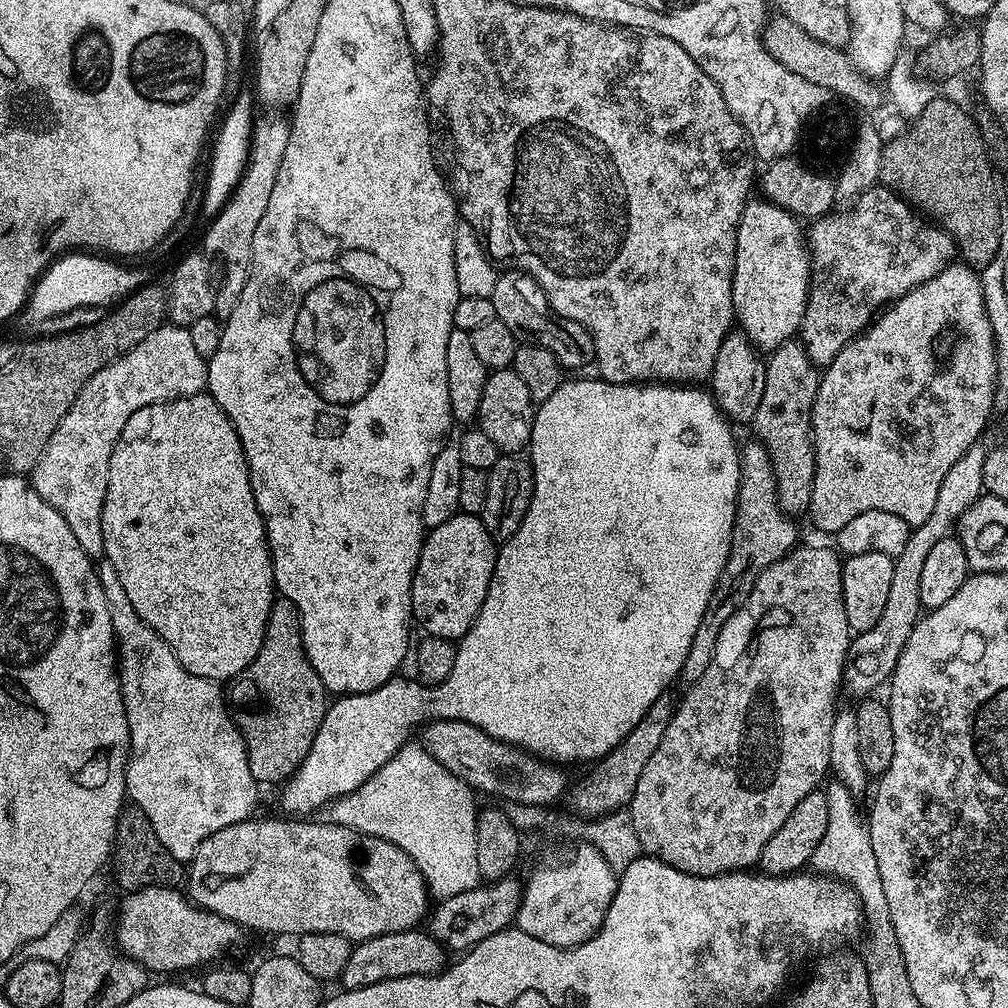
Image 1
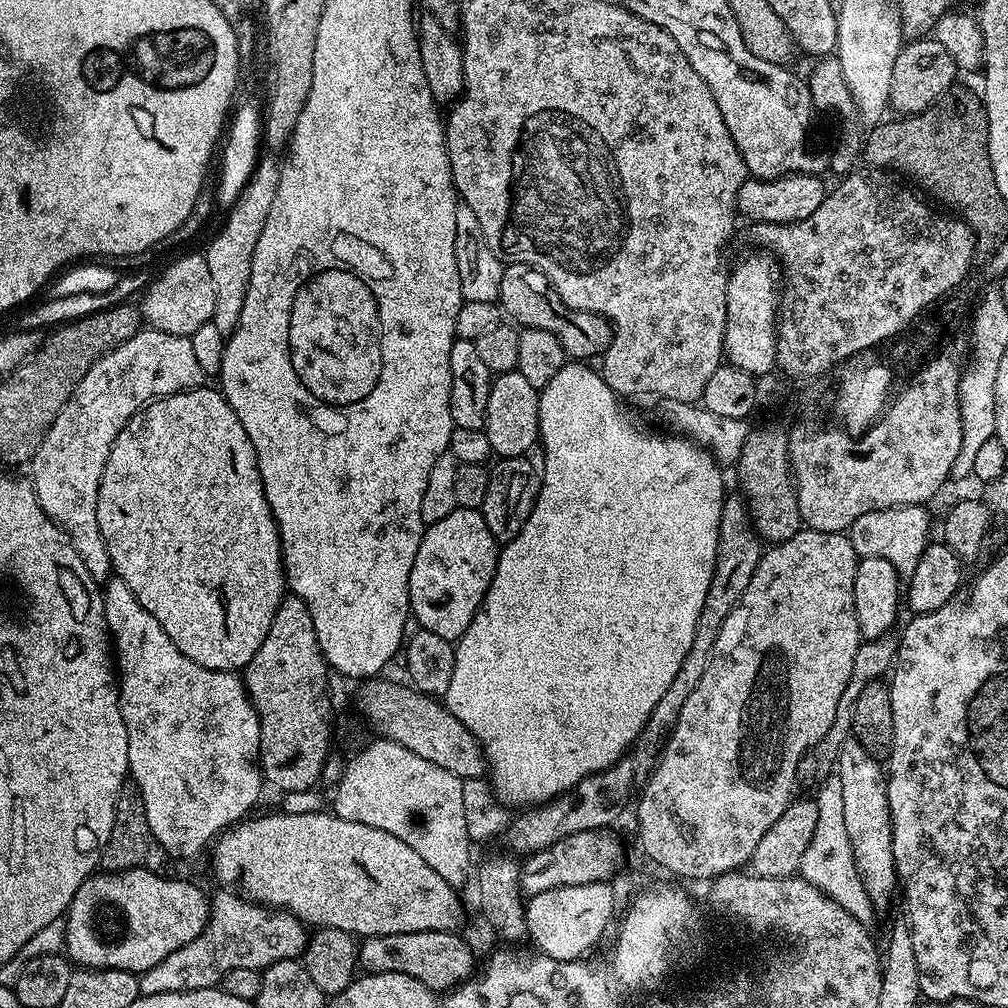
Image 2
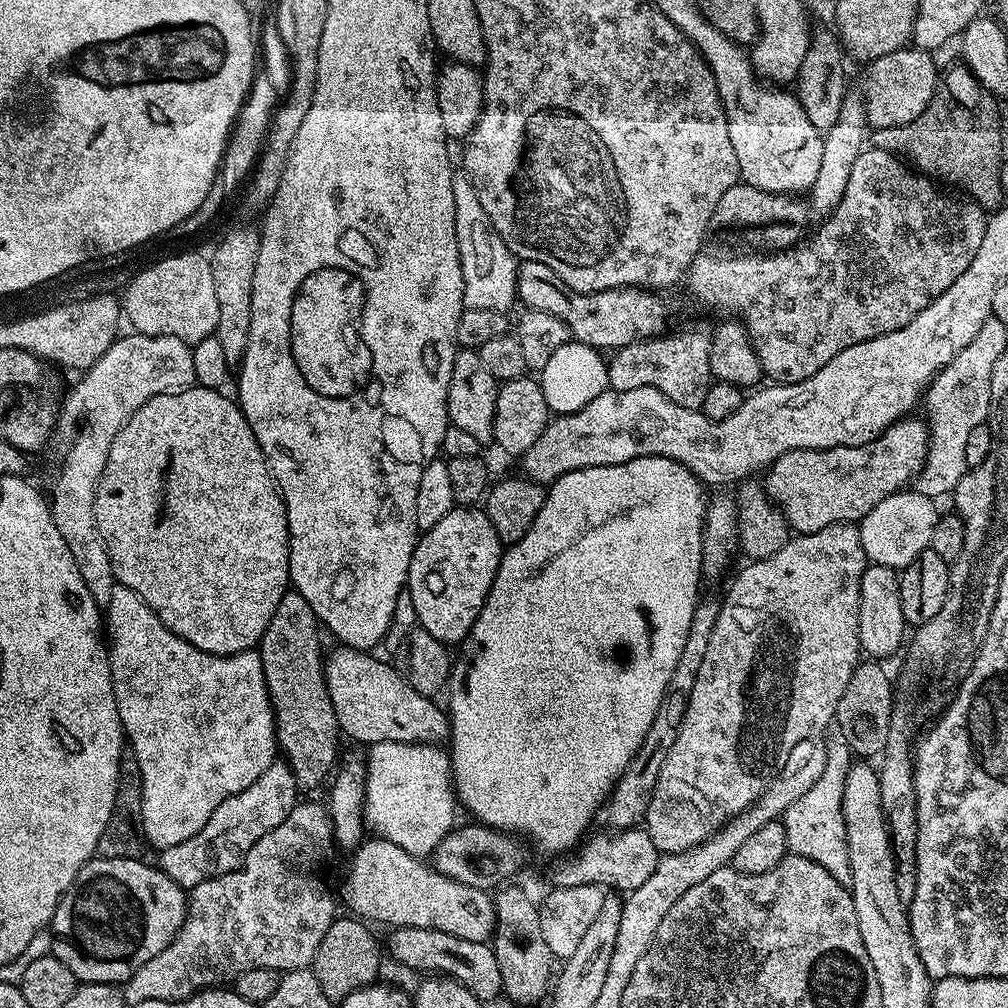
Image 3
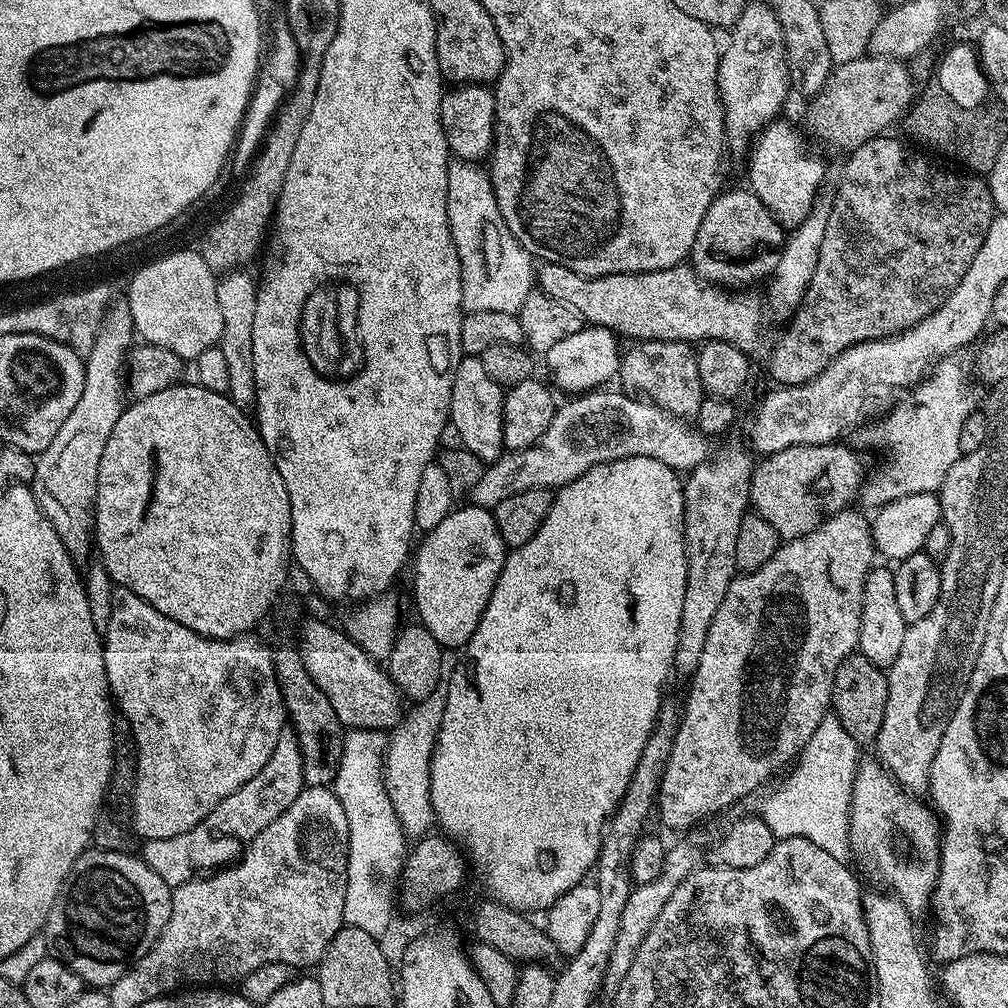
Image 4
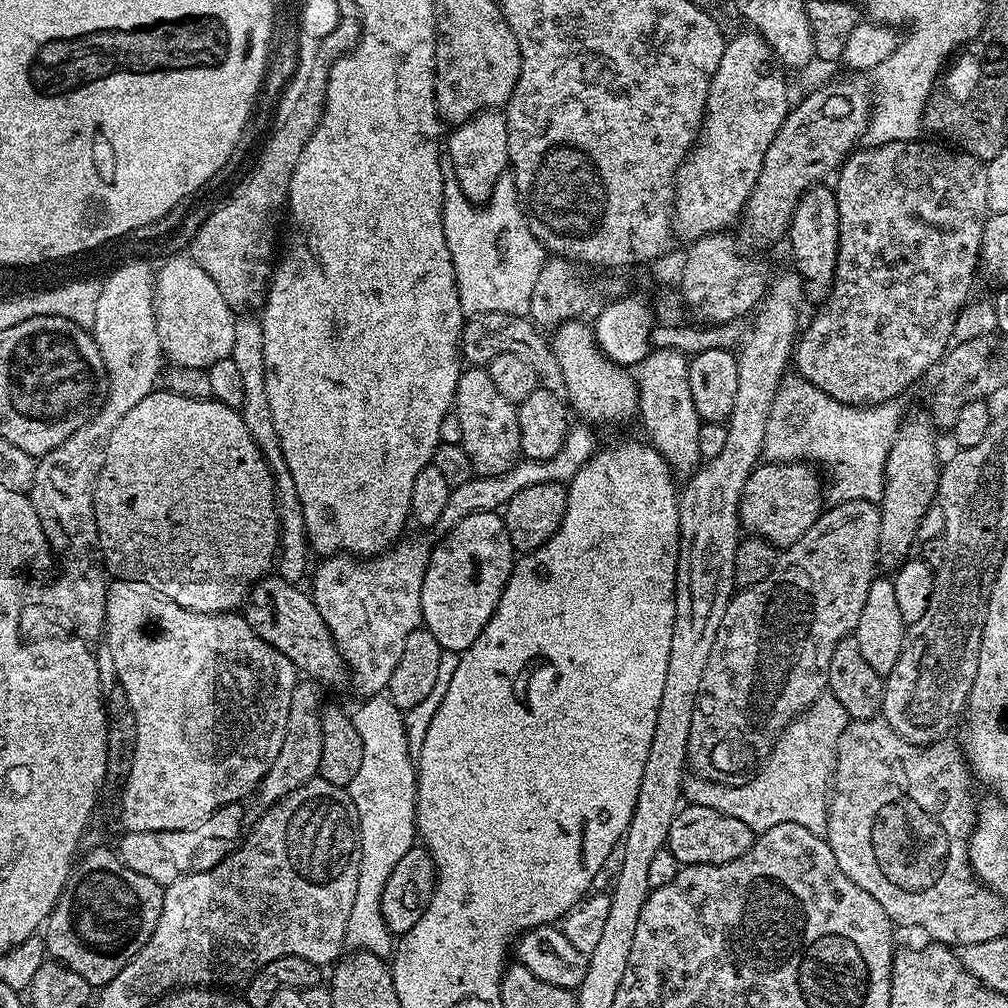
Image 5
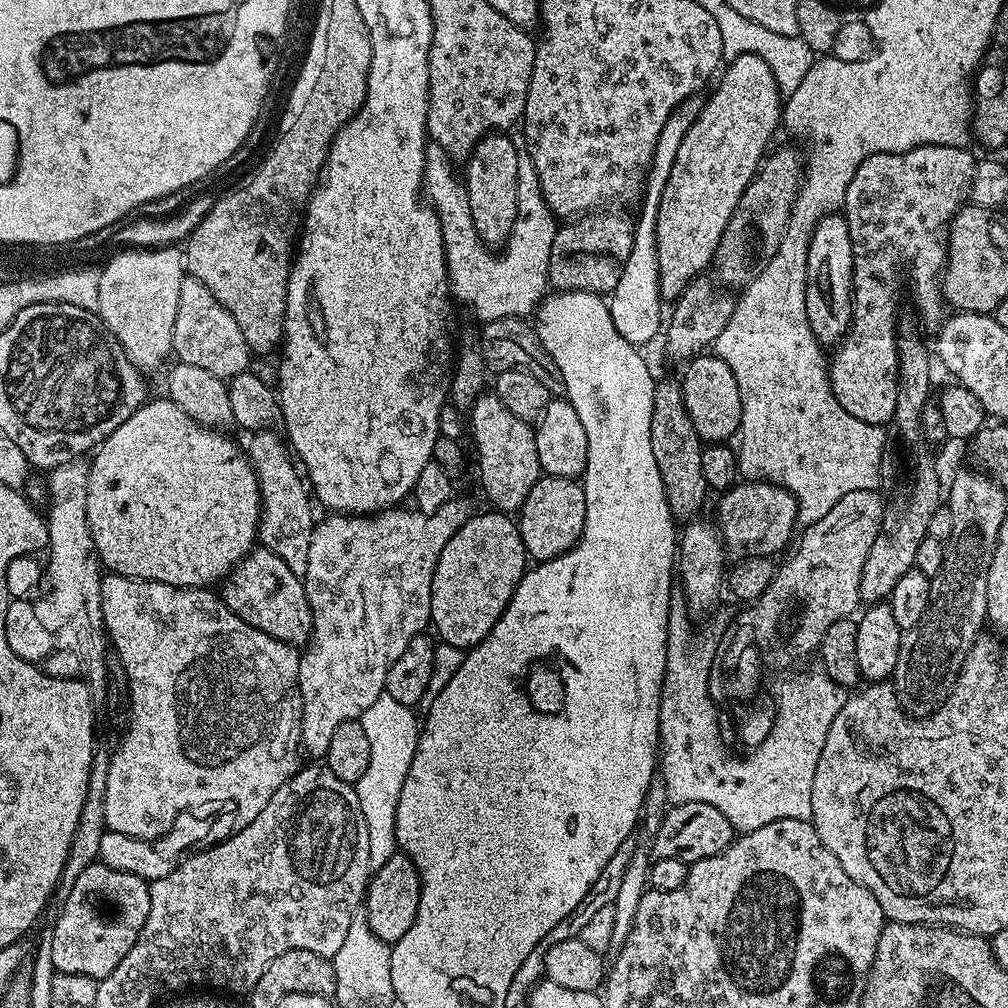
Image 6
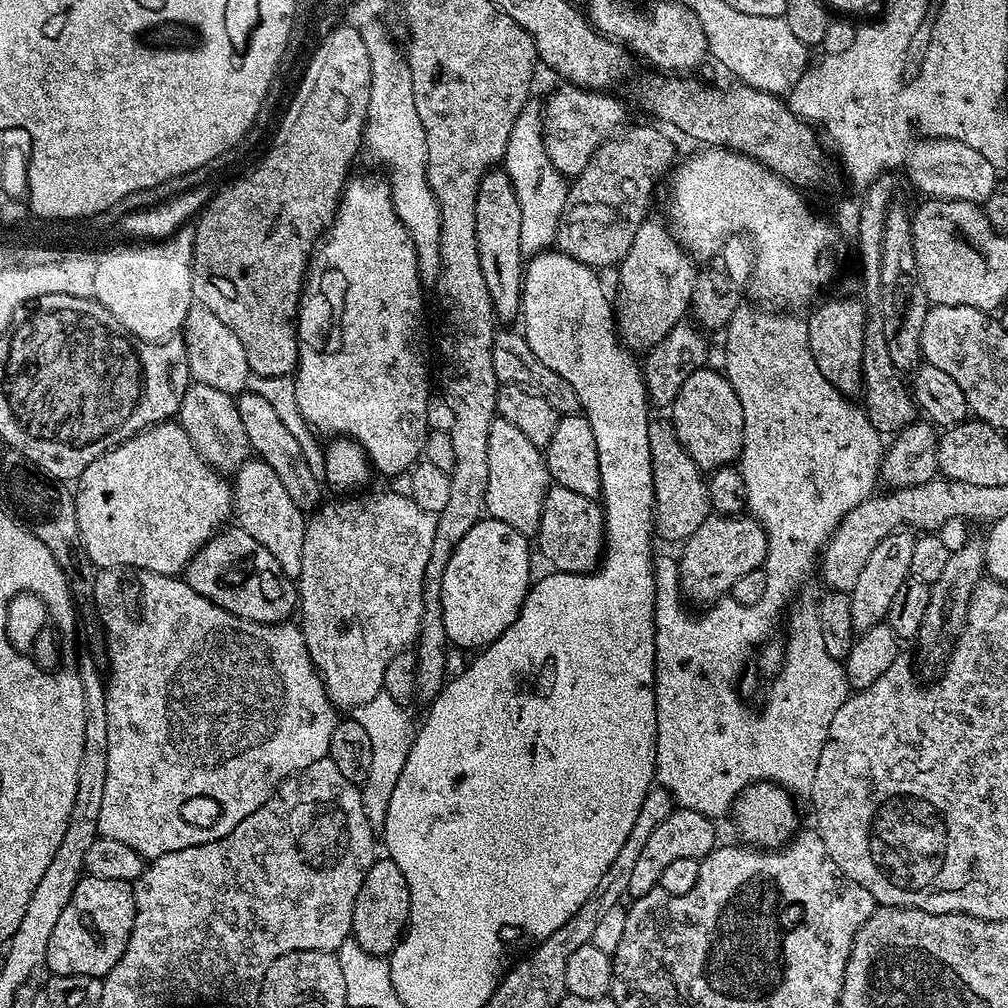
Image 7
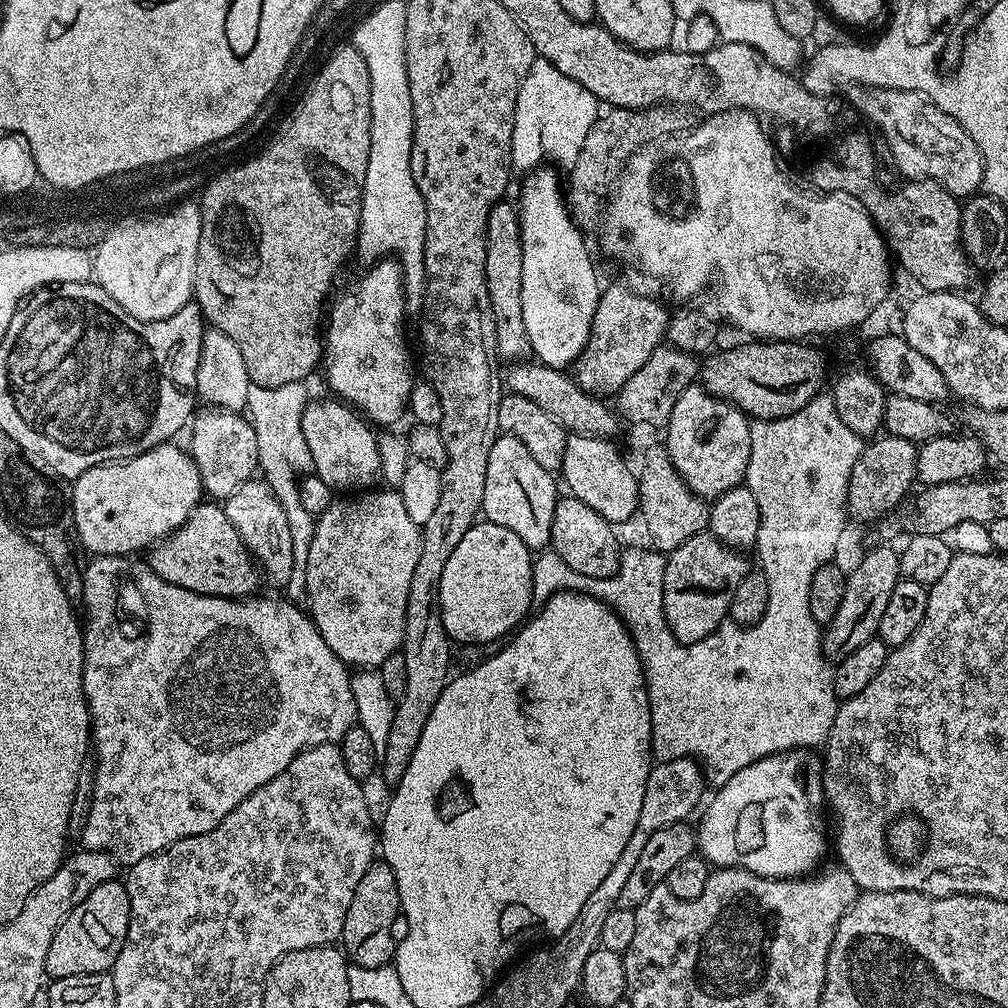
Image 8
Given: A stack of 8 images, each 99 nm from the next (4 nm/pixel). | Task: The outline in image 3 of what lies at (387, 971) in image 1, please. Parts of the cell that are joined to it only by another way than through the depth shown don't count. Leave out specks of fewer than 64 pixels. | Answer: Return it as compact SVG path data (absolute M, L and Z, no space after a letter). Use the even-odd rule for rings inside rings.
M397 928L391 934L392 941L388 948L398 963L416 972L424 972L420 974L451 976L466 986L466 990L474 993L481 1002L488 1002L503 993L502 970L498 968L498 958L491 943L466 942L466 938L454 938L429 928Z

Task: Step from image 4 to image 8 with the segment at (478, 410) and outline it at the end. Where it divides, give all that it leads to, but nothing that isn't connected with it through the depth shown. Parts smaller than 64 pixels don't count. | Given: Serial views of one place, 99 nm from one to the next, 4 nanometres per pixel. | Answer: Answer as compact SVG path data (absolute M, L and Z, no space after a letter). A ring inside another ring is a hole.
M499 435L494 446L490 449L490 466L486 466L486 491L482 493L482 516L487 523L506 526L506 530L518 534L522 542L530 550L544 550L552 543L552 523L554 522L554 510L558 499L558 480L555 475L542 466L531 456L530 450L518 442L513 436Z

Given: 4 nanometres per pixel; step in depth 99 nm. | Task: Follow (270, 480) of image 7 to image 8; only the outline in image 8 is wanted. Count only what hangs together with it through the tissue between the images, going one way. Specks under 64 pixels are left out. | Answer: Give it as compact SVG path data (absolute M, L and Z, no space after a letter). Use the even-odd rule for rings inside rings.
M253 478L238 486L228 499L223 501L222 507L226 518L234 522L234 530L242 538L242 542L252 553L261 573L268 576L278 586L290 582L291 572L294 570L293 539L290 538L289 523L286 513L278 502L278 498L271 492L271 488L263 479Z

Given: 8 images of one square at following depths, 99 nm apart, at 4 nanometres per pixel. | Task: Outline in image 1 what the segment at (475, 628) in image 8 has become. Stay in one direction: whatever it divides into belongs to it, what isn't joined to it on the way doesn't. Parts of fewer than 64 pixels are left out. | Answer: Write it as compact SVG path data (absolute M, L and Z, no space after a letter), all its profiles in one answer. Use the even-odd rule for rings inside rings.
M476 514L454 515L425 535L412 583L412 615L427 635L459 642L468 633L478 610L482 610L482 602L486 602L486 590L490 590L497 551L497 541L493 540L483 519Z

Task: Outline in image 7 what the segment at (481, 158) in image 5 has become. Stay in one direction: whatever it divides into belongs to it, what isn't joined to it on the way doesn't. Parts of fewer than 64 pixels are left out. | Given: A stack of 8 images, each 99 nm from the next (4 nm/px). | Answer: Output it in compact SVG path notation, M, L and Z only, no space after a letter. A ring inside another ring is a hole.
M497 166L488 172L478 186L478 198L474 202L474 234L478 242L478 262L482 262L482 279L490 290L490 302L496 311L497 321L512 320L521 315L524 302L524 269L526 257L522 250L522 206L517 185Z

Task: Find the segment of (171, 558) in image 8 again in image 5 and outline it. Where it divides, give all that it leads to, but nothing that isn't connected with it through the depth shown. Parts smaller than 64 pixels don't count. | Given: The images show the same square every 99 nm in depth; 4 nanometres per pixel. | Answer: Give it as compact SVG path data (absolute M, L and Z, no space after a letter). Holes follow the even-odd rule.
M278 574L259 580L247 598L242 615L258 638L290 658L297 673L324 686L336 684L349 675L348 666L330 634L330 626L326 626L322 614L318 614L318 606L314 606L311 595L293 581L283 580Z

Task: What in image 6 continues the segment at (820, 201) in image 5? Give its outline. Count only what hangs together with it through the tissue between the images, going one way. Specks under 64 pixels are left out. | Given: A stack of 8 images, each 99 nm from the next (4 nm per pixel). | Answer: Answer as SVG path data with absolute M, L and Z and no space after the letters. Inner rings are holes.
M833 214L821 218L810 238L810 250L806 254L806 318L821 346L839 344L852 321L852 247L843 215Z

